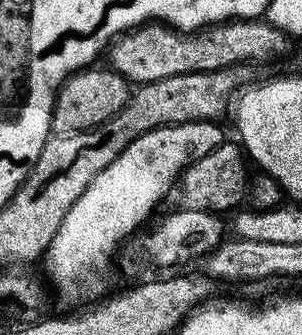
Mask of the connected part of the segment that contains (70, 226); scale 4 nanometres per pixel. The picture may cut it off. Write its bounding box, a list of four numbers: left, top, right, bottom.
[43,121,227,308]

